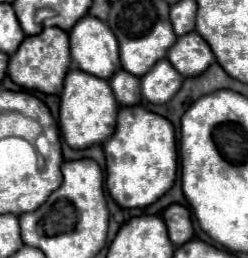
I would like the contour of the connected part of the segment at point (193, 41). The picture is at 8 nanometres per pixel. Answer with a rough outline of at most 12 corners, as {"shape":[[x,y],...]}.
{"shape":[[197,33],[179,37],[167,59],[183,77],[215,61]]}

